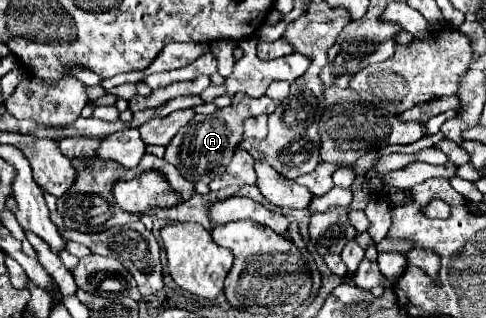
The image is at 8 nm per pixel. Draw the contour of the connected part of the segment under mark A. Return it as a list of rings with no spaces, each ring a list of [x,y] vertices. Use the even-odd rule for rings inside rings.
[[[234,94],[232,96],[232,104],[218,110],[216,114],[208,116],[208,118],[202,118],[202,122],[198,124],[198,120],[194,118],[192,122],[188,122],[186,126],[182,126],[178,130],[178,134],[170,140],[170,144],[166,146],[166,160],[170,164],[174,164],[182,176],[186,176],[186,180],[190,182],[204,182],[204,184],[210,184],[212,178],[220,176],[234,150],[236,150],[236,144],[240,142],[240,132],[242,132],[242,120],[250,118],[250,116],[260,116],[260,114],[272,114],[278,106],[278,100],[272,100],[268,96],[260,96],[260,98],[250,98],[250,96],[244,96],[244,94]]]

